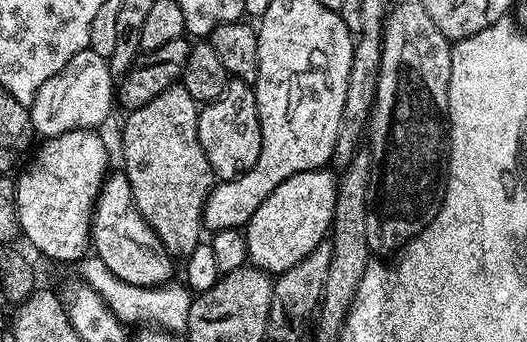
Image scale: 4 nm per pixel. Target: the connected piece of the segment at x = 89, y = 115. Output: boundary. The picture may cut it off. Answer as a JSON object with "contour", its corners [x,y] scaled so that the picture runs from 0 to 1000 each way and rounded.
{"contour":[[[167,137],[142,155],[112,216],[82,240],[55,316],[55,357],[72,401],[110,398],[188,368],[205,345],[214,304],[218,316],[218,225],[207,178],[192,152]]]}

